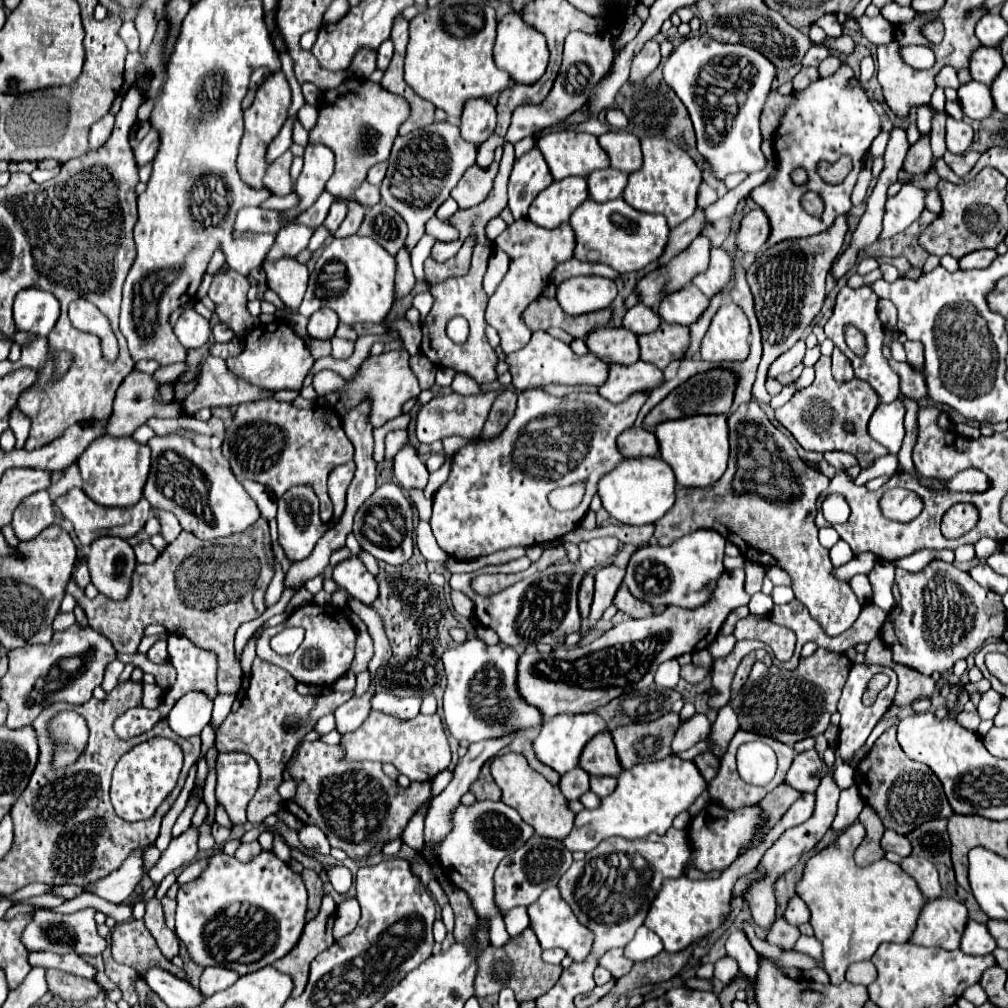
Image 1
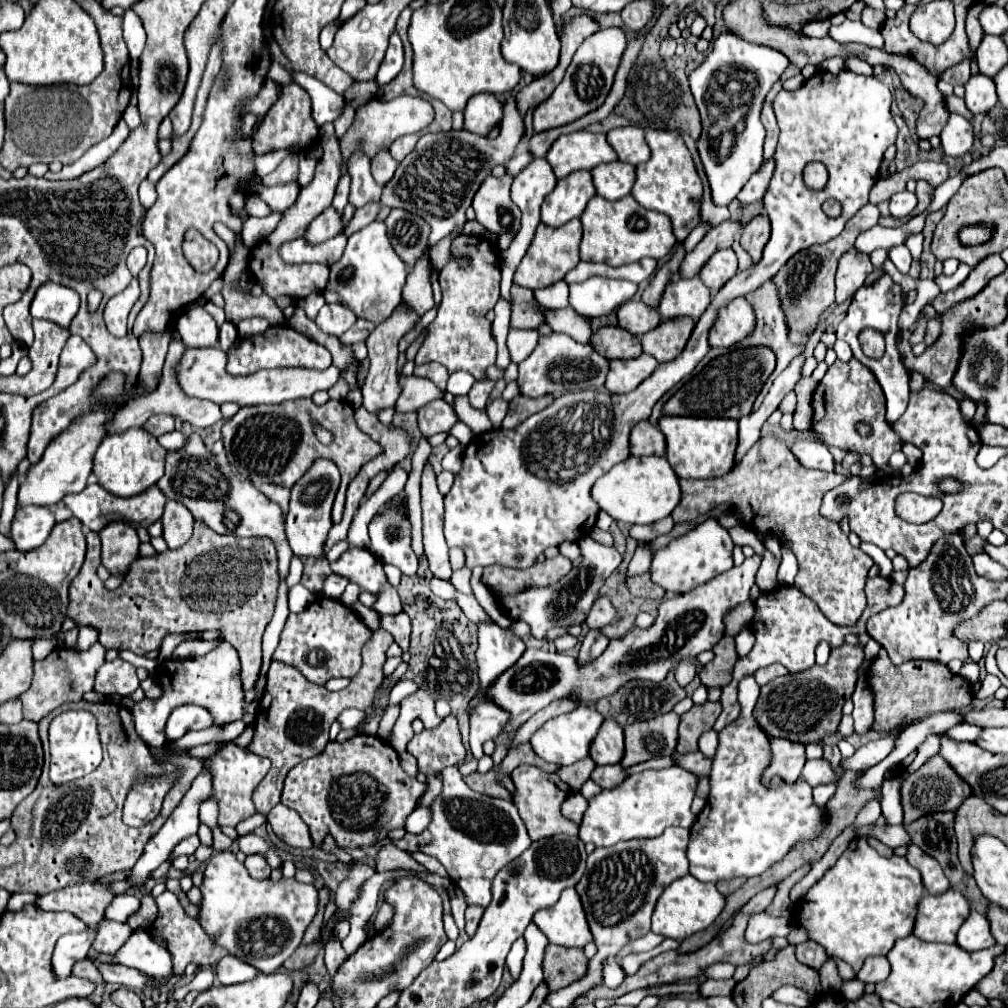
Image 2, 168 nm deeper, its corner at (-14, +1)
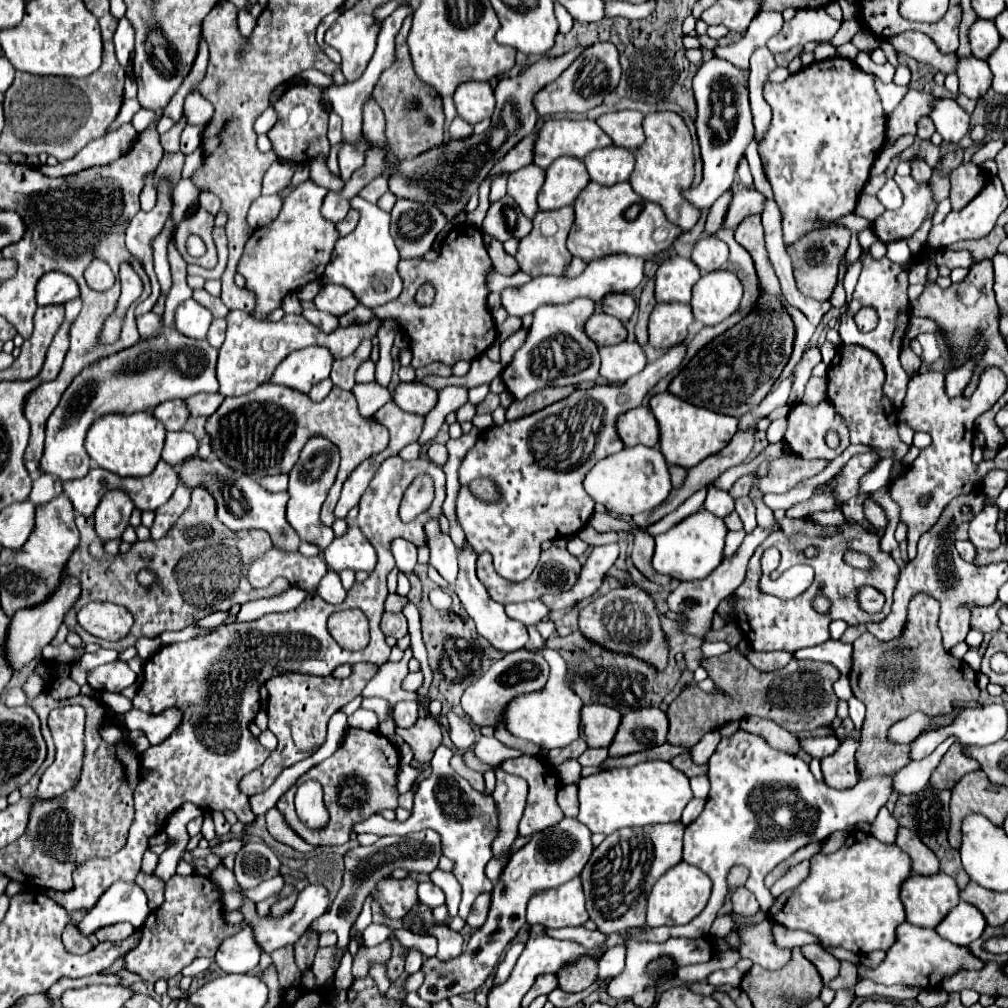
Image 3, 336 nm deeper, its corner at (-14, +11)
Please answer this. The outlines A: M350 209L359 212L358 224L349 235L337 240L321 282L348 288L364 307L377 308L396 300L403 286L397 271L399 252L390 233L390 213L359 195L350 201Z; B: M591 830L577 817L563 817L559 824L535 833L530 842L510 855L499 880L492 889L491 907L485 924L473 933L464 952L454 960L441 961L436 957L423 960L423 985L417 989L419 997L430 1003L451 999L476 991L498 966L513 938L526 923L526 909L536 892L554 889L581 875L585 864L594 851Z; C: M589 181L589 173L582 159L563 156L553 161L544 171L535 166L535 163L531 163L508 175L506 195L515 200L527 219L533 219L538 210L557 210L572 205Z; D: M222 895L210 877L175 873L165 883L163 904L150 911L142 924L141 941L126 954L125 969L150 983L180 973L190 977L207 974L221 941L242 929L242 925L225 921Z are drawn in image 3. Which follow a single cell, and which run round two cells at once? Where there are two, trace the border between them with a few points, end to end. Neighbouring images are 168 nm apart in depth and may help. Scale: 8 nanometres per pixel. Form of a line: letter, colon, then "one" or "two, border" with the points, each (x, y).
A: one
B: one
C: two, border (544, 170), (544, 180), (536, 198), (538, 209)
D: two, border (213, 958), (197, 957), (181, 972)

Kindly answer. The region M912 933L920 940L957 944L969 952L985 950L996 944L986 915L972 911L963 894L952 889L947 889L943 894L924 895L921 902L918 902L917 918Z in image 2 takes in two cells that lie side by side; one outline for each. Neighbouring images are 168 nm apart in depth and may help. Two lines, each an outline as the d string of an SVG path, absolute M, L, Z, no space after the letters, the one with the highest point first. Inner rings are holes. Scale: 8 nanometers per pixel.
M947 889L943 894L925 894L918 902L912 933L927 942L956 944L959 928L971 911L969 902L958 891Z
M971 911L967 920L959 928L956 944L969 952L985 950L994 946L996 941L991 932L991 926L986 920L986 915Z

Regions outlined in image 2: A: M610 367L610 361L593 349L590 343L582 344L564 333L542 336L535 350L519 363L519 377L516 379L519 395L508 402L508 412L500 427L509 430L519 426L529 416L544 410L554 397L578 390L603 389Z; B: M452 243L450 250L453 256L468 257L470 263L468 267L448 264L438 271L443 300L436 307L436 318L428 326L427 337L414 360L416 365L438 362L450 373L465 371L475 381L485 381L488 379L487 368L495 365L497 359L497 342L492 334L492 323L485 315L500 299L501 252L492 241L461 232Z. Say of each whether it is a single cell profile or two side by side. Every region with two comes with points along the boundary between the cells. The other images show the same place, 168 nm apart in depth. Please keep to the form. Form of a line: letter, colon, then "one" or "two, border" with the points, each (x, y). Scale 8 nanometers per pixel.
A: two, border (519, 393), (532, 397), (545, 394), (554, 396)
B: one

